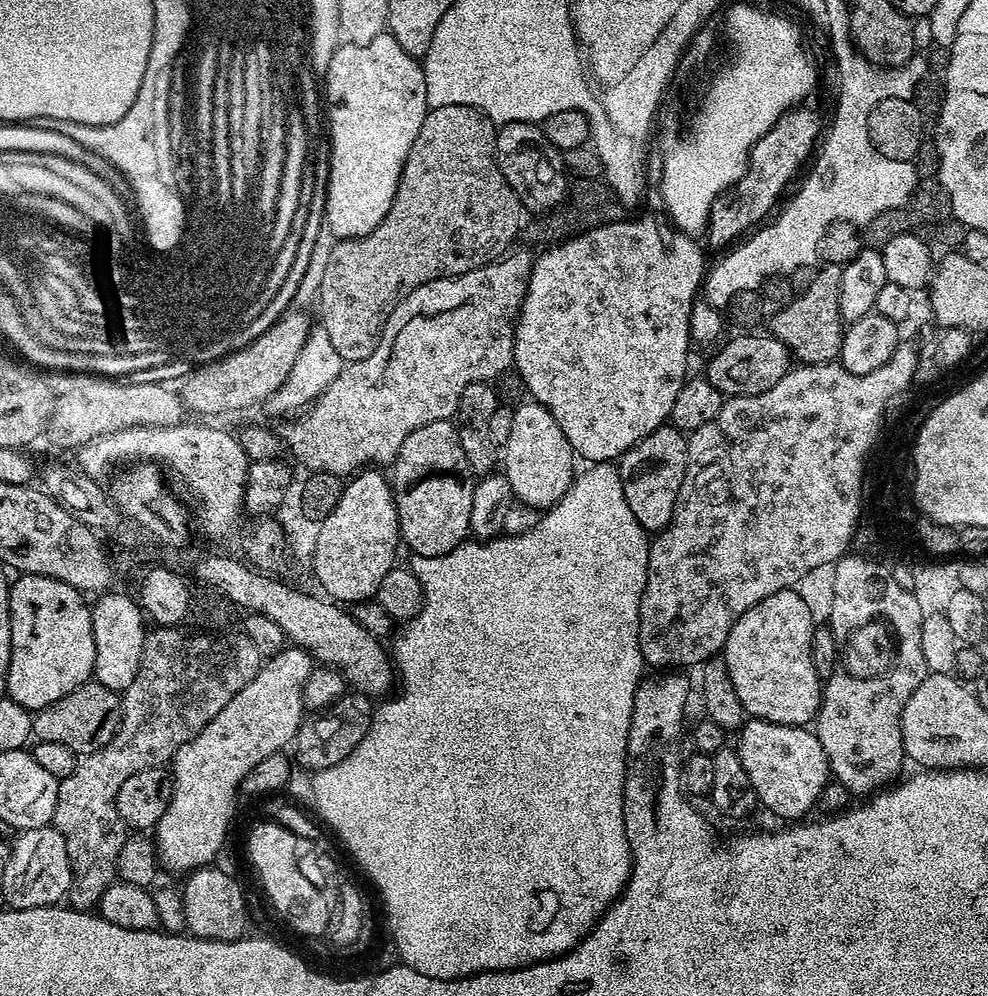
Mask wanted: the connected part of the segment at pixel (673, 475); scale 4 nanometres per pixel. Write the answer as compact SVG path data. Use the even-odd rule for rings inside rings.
M672 424L652 431L620 457L618 470L627 505L645 531L660 532L671 523L687 465L687 437Z

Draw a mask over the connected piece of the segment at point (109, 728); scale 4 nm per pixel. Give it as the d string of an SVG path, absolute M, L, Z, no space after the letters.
M89 682L70 690L66 698L58 698L50 706L41 708L32 717L32 734L39 742L58 742L74 750L77 757L89 756L92 752L102 750L114 738L120 725L121 693L106 686Z

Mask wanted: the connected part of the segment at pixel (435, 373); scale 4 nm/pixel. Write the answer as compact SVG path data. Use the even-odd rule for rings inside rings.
M518 268L518 282L482 282L482 286L476 286L476 300L456 312L450 312L450 314L444 314L444 316L428 316L428 318L422 318L422 320L414 320L406 325L405 329L396 336L396 350L394 350L394 358L392 362L388 362L387 367L380 367L384 374L382 376L376 376L374 380L373 376L368 378L368 372L366 372L366 361L362 364L356 364L355 367L347 367L347 372L343 372L340 379L335 383L330 382L328 386L328 394L324 396L324 403L327 407L324 408L322 414L317 414L315 411L308 410L301 420L296 420L288 428L288 442L286 438L286 448L296 455L296 460L300 464L305 464L308 467L309 473L313 472L329 472L332 475L339 476L341 478L347 477L349 474L359 473L361 470L367 469L369 466L380 466L385 460L388 466L395 464L396 455L398 454L402 442L413 432L414 430L426 426L427 424L433 424L436 420L451 421L456 415L456 407L458 406L458 398L462 398L462 390L466 390L466 386L471 384L482 384L485 382L495 381L495 376L500 376L504 371L513 367L512 359L514 358L514 338L516 337L516 320L520 317L520 307L524 301L524 295L528 289L528 283L530 282L530 276L526 276L526 268Z

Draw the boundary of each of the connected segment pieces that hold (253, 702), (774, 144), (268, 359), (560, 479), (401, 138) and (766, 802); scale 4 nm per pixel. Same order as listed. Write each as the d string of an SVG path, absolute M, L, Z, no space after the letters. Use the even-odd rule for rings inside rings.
M286 646L280 653L271 658L265 659L261 663L258 674L254 678L250 678L250 682L246 682L246 686L242 686L242 690L238 690L238 694L234 694L234 698L223 701L218 710L216 717L208 723L205 728L198 733L190 742L186 742L180 749L176 751L175 756L170 761L170 775L172 777L172 801L166 806L166 814L162 814L162 818L158 821L154 829L154 843L156 846L156 858L161 869L164 868L168 872L182 872L189 874L199 868L209 867L213 863L212 860L224 848L224 839L228 836L228 827L232 824L232 815L236 812L236 796L238 797L238 789L240 783L246 778L246 774L250 774L250 770L254 770L254 766L258 766L258 762L262 762L266 758L283 753L284 747L291 745L296 738L296 732L300 728L300 721L305 719L306 709L304 706L304 683L306 678L311 674L314 667L314 661L311 656L302 648L295 646Z
M810 104L797 105L754 144L742 178L731 189L727 198L720 197L711 206L706 237L708 236L709 244L717 252L729 249L738 236L743 237L750 229L763 223L772 210L774 212L777 209L778 200L784 190L811 159L823 128L822 116L816 109L810 107Z
M300 310L285 312L261 336L257 336L244 348L240 348L236 352L230 352L219 359L203 363L195 370L189 371L192 373L185 378L184 385L179 385L178 388L180 398L184 401L185 409L189 413L197 412L200 415L197 417L212 418L208 416L220 416L223 412L240 412L243 408L254 407L255 404L263 405L270 399L282 386L282 382L286 382L286 378L290 374L290 370L294 366L294 362L298 358L298 354L302 350L310 331L310 323L308 324L307 318L296 311Z
M526 400L513 412L510 435L502 446L502 473L510 482L513 497L519 503L533 510L547 510L565 496L575 479L575 452L554 416L541 404Z
M385 30L381 36L365 44L341 43L330 60L326 80L328 80L328 128L332 131L332 152L330 151L330 178L328 179L328 197L326 198L324 219L336 238L341 240L360 239L370 235L383 222L391 204L394 202L395 192L398 190L400 175L403 173L407 155L410 154L410 148L414 145L418 130L421 129L423 120L429 111L426 102L426 74L424 73L423 63L417 57L406 54L406 50L402 50L402 46L398 46L398 42L392 37L392 33Z
M745 719L734 741L738 758L742 758L742 770L754 786L759 807L769 808L784 822L796 822L820 803L823 788L830 781L830 769L826 750L818 742L815 731L804 726L786 726L765 720Z

